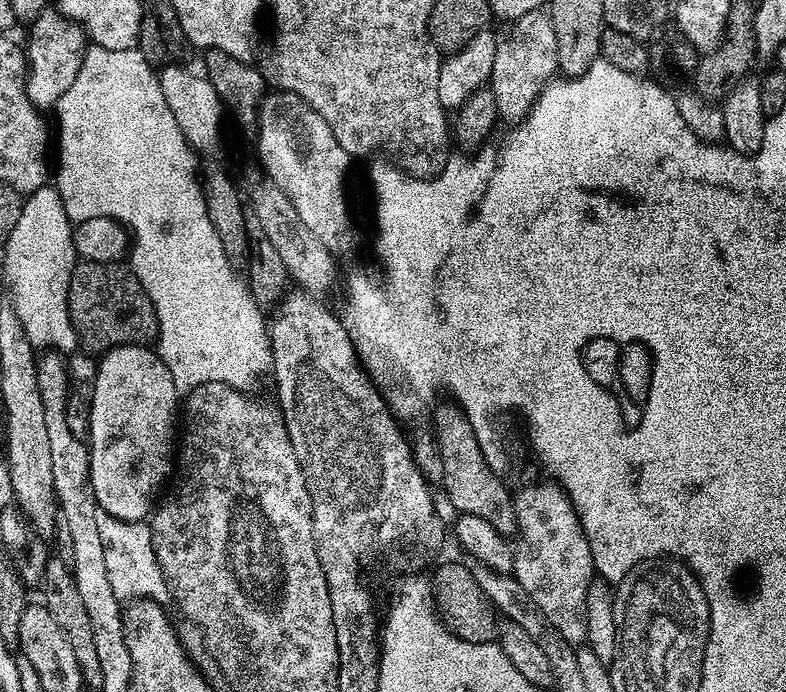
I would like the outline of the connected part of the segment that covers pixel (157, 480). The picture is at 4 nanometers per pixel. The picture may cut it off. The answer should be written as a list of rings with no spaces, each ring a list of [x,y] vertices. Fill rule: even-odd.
[[[127,344],[111,348],[99,357],[92,405],[88,415],[86,443],[92,493],[96,499],[96,506],[103,515],[112,516],[116,520],[140,522],[153,511],[158,493],[174,472],[174,457],[178,452],[176,399],[178,393],[174,386],[174,378],[170,378],[170,370],[166,370],[159,355],[151,347]]]

